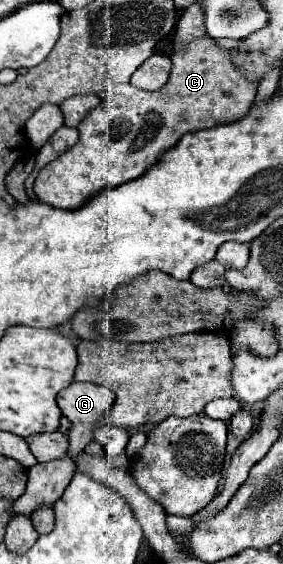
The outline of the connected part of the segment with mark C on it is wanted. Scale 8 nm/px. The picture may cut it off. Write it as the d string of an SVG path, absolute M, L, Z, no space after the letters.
M209 37L193 39L187 47L173 53L173 71L169 81L159 91L143 91L133 87L131 83L117 83L107 89L107 97L85 115L79 123L81 139L63 155L59 155L53 163L47 163L39 169L33 191L39 201L49 203L59 209L75 209L81 207L83 201L107 187L123 185L131 179L141 177L161 155L161 151L173 147L185 133L209 129L219 123L231 123L241 119L249 109L257 93L257 83L247 79L233 63L231 49L221 49Z

